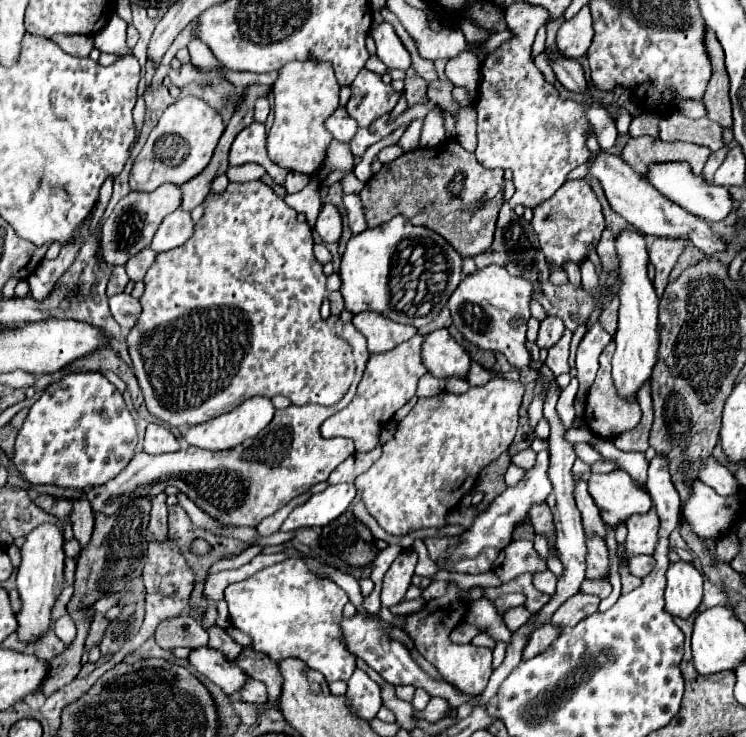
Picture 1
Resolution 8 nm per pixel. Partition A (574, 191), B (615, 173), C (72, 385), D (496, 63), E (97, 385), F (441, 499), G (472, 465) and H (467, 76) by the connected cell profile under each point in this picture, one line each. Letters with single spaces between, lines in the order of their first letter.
A
B
C E
D
F G
H

